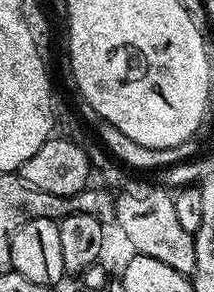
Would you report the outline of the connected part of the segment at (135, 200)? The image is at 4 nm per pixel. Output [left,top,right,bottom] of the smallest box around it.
[114,186,196,275]

